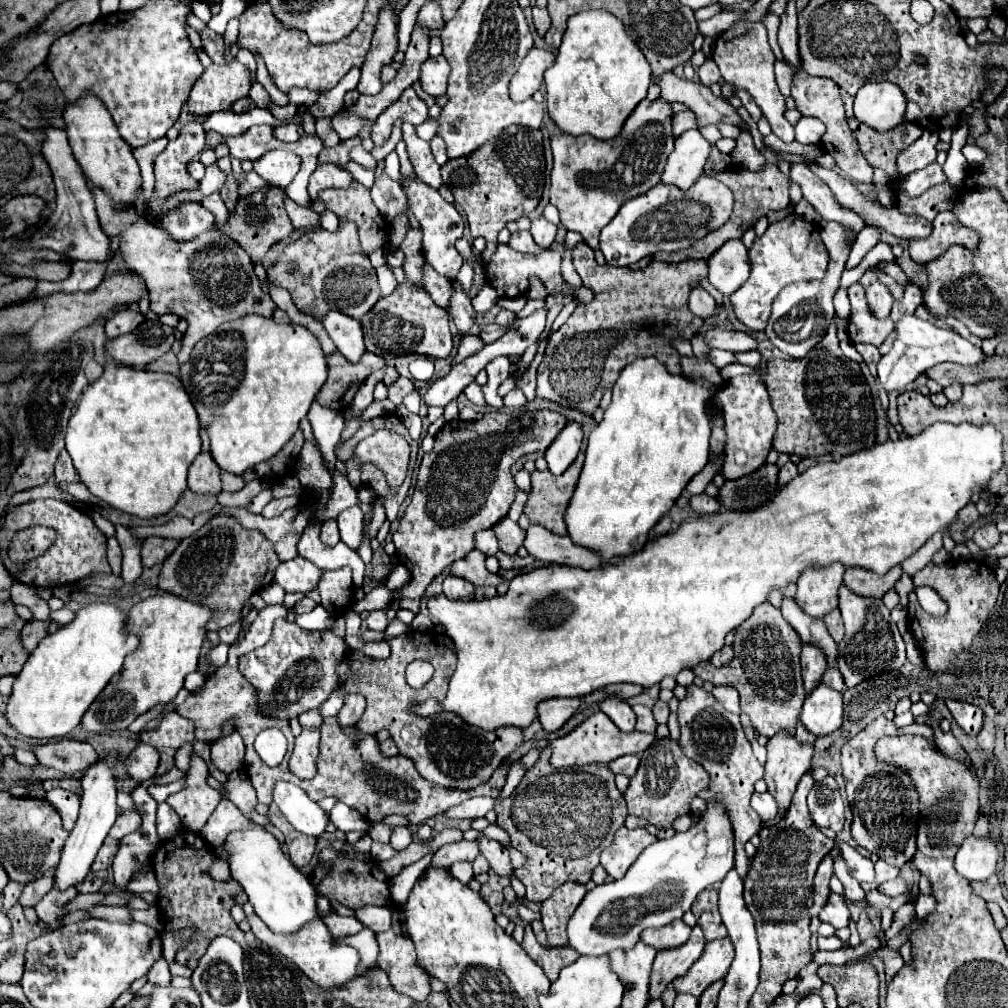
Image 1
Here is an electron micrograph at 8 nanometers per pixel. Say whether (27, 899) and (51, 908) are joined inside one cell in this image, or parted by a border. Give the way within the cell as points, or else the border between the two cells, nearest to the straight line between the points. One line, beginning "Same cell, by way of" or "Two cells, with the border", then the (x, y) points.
Two cells, with the border (34, 907), (39, 903), (39, 900), (41, 900), (41, 898), (43, 898), (43, 896), (45, 896), (47, 892), (50, 892), (54, 887)

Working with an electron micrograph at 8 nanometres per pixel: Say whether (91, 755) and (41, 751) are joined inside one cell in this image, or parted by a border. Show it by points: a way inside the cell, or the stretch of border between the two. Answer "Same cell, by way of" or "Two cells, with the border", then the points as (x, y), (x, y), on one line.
Same cell, by way of (66, 747)

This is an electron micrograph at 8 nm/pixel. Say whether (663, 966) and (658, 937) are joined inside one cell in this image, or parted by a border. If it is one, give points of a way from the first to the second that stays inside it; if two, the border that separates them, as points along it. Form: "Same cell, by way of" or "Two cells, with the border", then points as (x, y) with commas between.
Two cells, with the border (658, 951), (666, 950), (669, 948), (677, 948), (677, 946), (682, 946), (683, 944), (685, 944), (685, 942), (690, 938), (692, 928)

